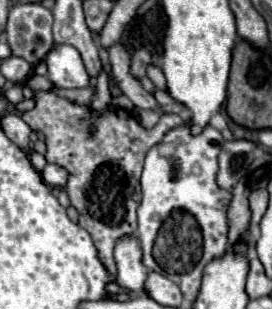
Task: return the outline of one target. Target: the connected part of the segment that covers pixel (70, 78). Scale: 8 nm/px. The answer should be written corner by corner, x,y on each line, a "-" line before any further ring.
56,44
44,58
48,66
48,78
58,88
86,88
88,86
88,74
84,68
84,62
80,58
80,52
68,44

